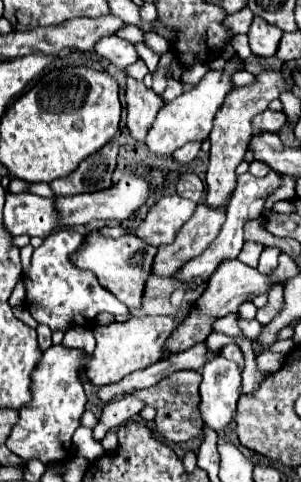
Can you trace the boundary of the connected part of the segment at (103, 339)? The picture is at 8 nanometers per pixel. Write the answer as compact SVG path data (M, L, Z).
M159 315L159 317L129 317L125 323L111 323L107 327L93 327L93 335L97 339L95 351L89 355L89 361L85 363L85 375L87 379L101 387L109 383L121 381L125 375L139 371L143 367L149 367L151 363L159 361L163 355L163 345L173 333L173 329L179 325L179 319Z

